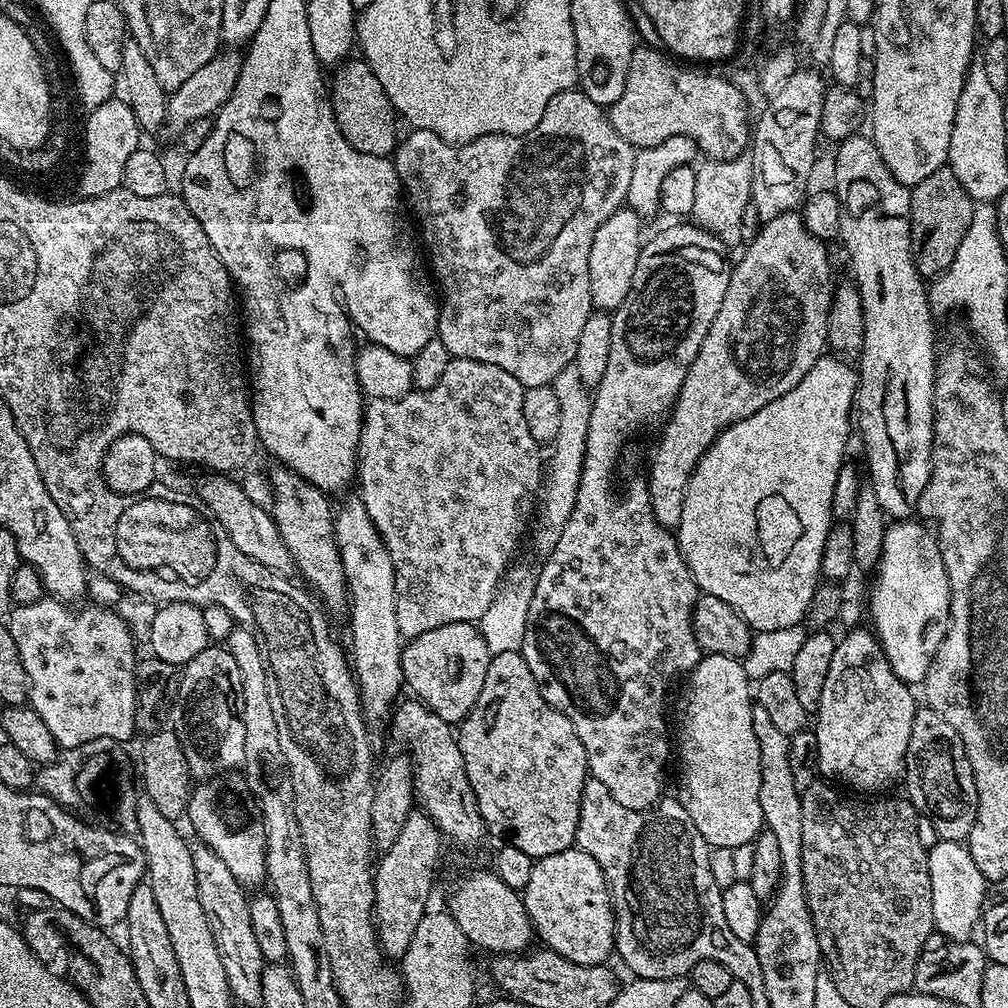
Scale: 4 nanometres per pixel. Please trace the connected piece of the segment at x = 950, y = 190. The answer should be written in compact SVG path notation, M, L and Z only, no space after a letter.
M947 166L934 170L930 178L922 178L912 189L912 251L916 269L925 278L935 278L954 262L966 230L970 230L974 201L958 182L954 170Z

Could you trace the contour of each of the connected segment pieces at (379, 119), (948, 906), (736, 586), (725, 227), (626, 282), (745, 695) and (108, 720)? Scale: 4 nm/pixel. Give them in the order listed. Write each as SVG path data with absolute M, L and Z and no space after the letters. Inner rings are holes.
M349 58L339 65L335 72L336 77L330 80L330 99L332 113L338 122L342 138L346 138L346 142L350 142L350 146L362 154L391 157L398 143L398 113L392 107L382 82L378 82L374 70L363 58Z
M937 839L934 847L928 849L928 869L930 870L930 890L934 902L935 931L948 942L968 942L973 939L972 931L977 931L985 911L984 875L978 870L967 847L959 840Z
M825 354L810 366L810 374L794 386L782 398L770 402L762 410L758 410L750 418L742 418L737 424L730 425L720 433L720 437L712 443L707 454L700 460L700 465L692 472L688 483L688 490L684 493L682 518L678 525L678 539L680 552L692 572L701 593L720 598L739 614L750 628L756 632L769 632L782 630L786 626L801 623L808 612L811 600L816 590L822 584L821 566L823 550L827 544L829 532L834 527L834 501L836 490L842 479L840 467L844 464L844 451L848 448L848 435L854 432L854 405L858 400L858 372L844 360L839 360L839 355Z
M748 158L735 160L703 161L704 165L696 168L696 189L694 193L694 210L691 219L697 228L705 233L717 236L728 244L736 244L742 238L743 211L752 199L752 161Z
M622 206L598 228L594 236L594 246L590 250L590 294L593 309L611 313L619 308L620 303L630 294L634 282L634 270L642 247L640 240L642 217L632 208Z
M714 653L705 655L700 665L692 669L686 677L688 689L684 692L684 709L680 712L680 740L678 736L678 760L680 756L680 800L679 803L688 812L688 820L696 827L698 834L713 849L729 848L735 850L751 845L756 837L760 835L765 827L762 802L760 801L760 783L762 782L762 770L760 769L760 755L758 754L758 738L754 738L754 718L752 717L752 706L754 703L754 688L750 683L743 663L734 657L726 657Z
M45 598L29 604L17 604L6 617L10 638L18 646L24 673L28 679L26 700L36 711L38 718L46 722L46 730L56 739L57 745L64 750L79 750L83 744L92 740L110 738L113 742L128 740L136 728L136 656L137 641L128 624L111 607L99 608L92 604L71 612L60 608L61 601Z

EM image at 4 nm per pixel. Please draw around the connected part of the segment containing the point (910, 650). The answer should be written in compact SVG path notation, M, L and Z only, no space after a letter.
M909 518L887 525L884 549L880 555L878 571L875 573L876 585L872 588L872 597L869 598L868 604L876 615L874 632L880 641L884 657L905 684L920 686L930 670L932 659L936 657L938 646L942 646L944 635L948 632L948 619L952 613L952 591L937 537L933 533L931 536L922 525L915 524L914 521L915 519Z

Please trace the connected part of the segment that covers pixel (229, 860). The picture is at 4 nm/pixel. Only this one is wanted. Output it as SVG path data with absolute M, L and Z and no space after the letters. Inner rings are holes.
M224 774L219 778L208 778L205 784L197 783L192 789L186 820L196 831L196 840L205 844L222 862L226 862L230 874L245 886L264 884L266 880L266 847L264 842L264 821L258 805L248 788L243 775Z

